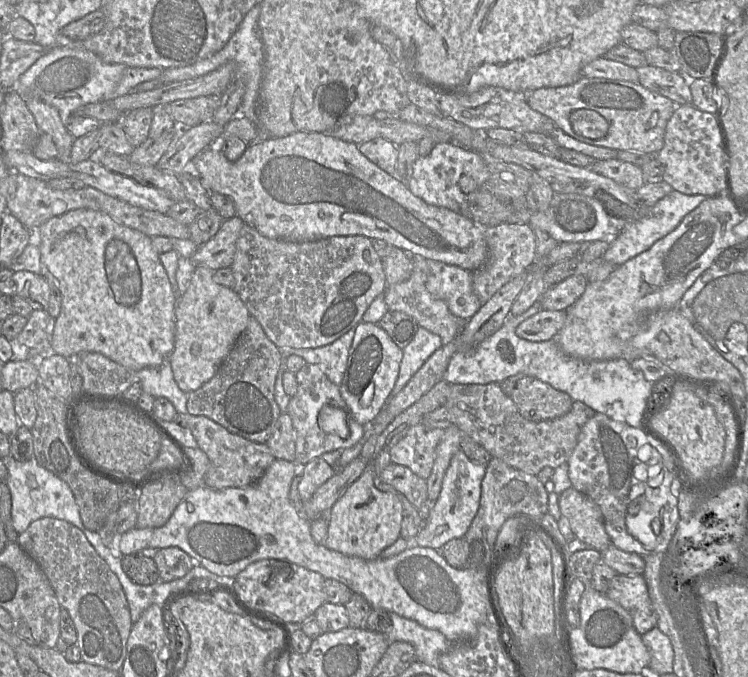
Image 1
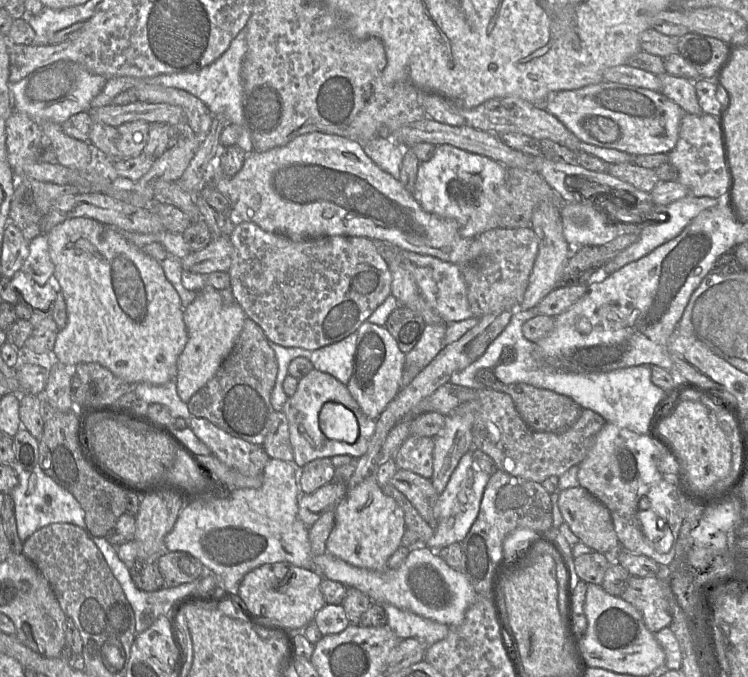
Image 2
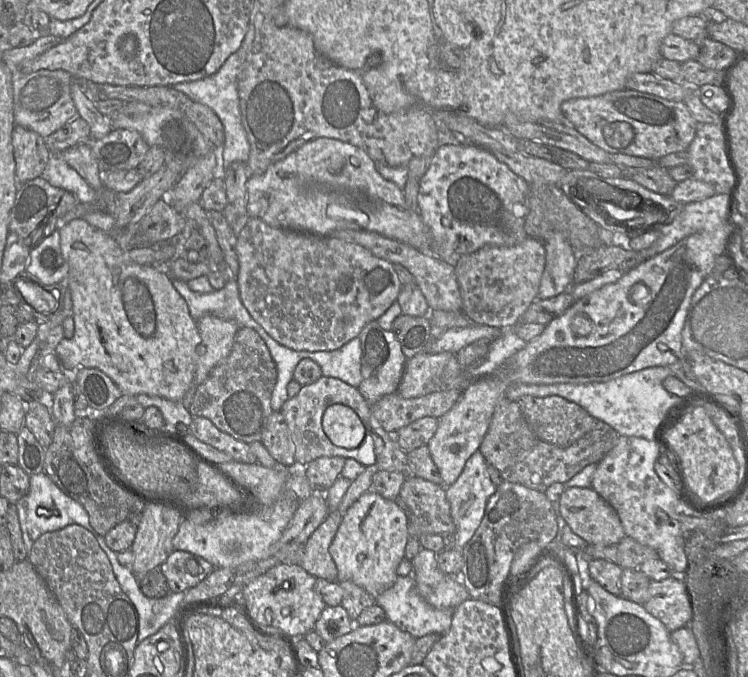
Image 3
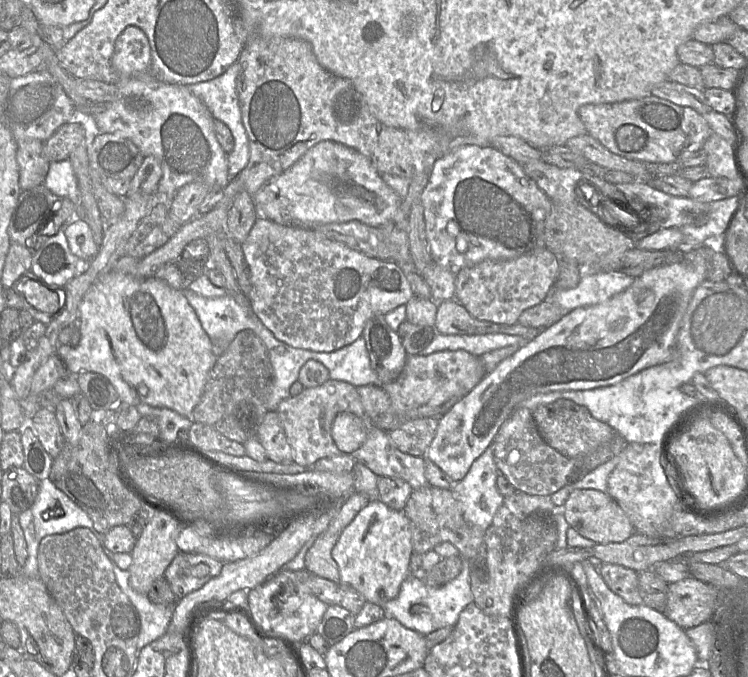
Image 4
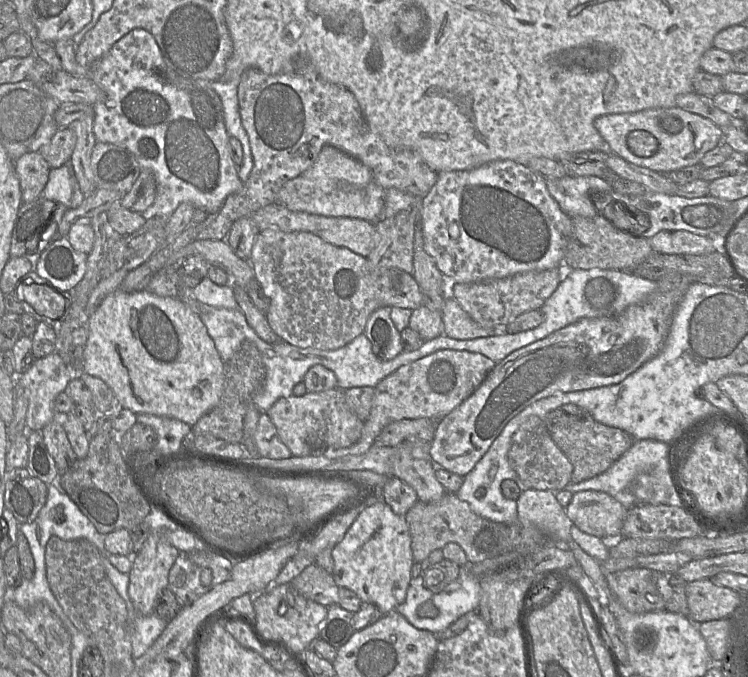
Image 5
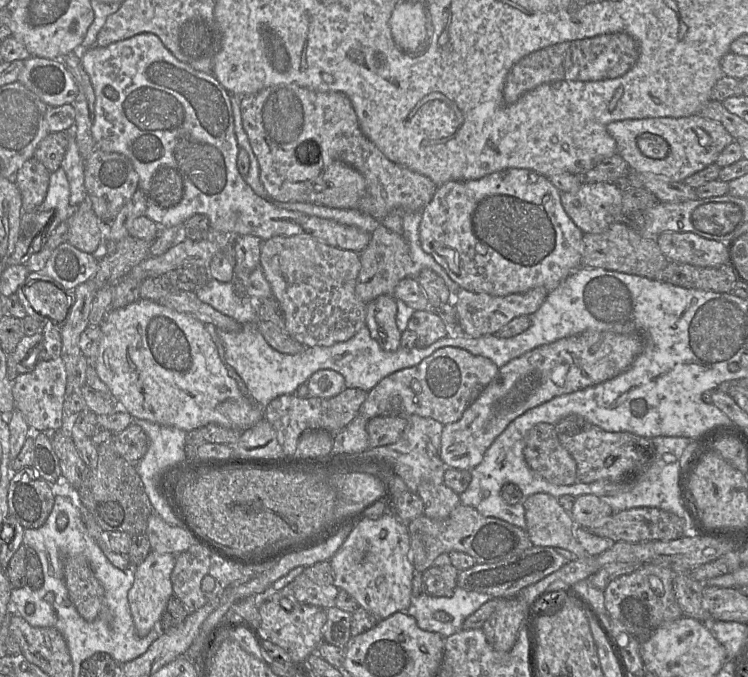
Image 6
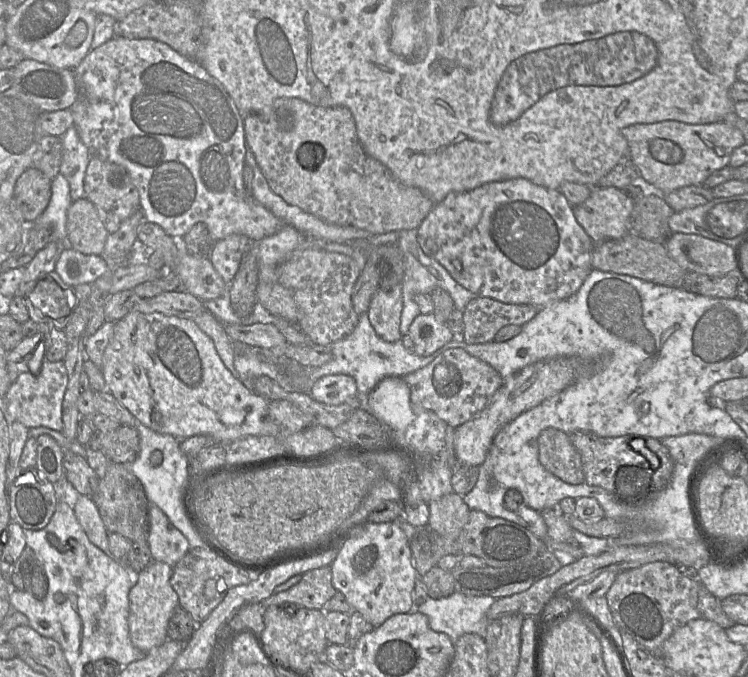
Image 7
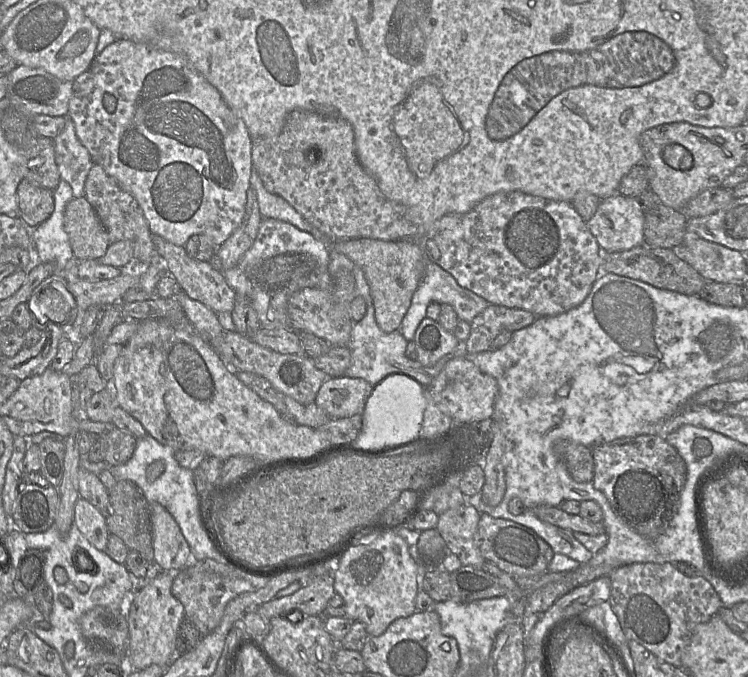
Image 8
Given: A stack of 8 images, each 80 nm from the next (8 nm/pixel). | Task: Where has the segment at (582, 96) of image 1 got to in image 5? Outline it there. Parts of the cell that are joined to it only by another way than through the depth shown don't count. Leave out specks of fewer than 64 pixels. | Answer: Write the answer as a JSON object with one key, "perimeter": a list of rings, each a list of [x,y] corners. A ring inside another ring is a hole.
{"perimeter":[[[678,106],[606,114],[596,118],[594,125],[606,141],[609,152],[659,173],[697,165],[707,152],[723,143],[723,132],[719,126]]]}

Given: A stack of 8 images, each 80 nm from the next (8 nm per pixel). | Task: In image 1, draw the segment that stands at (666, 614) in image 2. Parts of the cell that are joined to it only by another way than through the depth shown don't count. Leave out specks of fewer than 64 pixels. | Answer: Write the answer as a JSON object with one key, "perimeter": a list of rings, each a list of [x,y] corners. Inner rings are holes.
{"perimeter":[[[617,574],[605,595],[629,612],[634,628],[640,635],[656,627],[657,614],[643,575]]]}

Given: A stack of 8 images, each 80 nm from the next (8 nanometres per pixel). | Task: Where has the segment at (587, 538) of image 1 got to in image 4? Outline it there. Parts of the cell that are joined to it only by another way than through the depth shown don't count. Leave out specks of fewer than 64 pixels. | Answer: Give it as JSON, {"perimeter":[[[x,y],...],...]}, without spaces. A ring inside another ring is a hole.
{"perimeter":[[[575,489],[564,504],[564,518],[570,527],[595,543],[622,542],[635,533],[628,516],[607,493],[595,489]]]}

